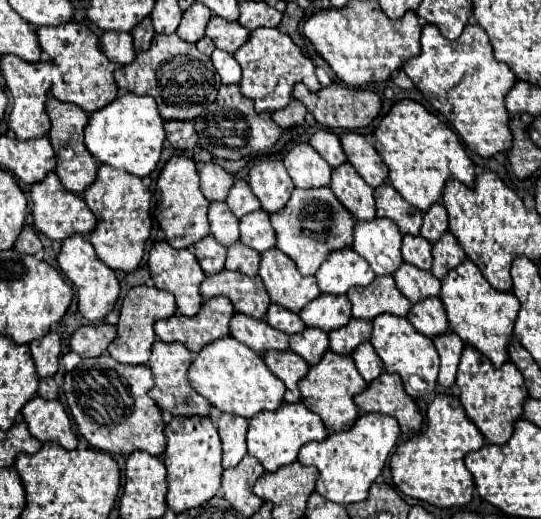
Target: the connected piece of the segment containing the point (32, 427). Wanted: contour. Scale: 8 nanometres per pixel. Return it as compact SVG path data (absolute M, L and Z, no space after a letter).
M35 396L23 406L23 420L29 432L41 442L57 442L65 450L77 448L77 432L59 400L45 400Z

